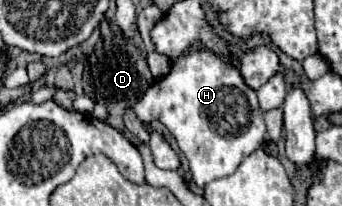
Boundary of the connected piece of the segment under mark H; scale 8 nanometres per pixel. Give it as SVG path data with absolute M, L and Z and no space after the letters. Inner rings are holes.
M193 50L189 54L183 54L171 64L171 72L155 82L141 102L133 108L135 114L143 124L149 124L151 120L159 120L167 126L167 130L175 136L179 150L187 156L189 160L189 170L193 176L193 182L197 186L205 186L211 180L223 178L233 174L237 170L239 162L255 152L263 142L265 142L265 120L263 120L263 110L259 108L257 94L249 86L245 86L239 70L231 64L221 62L215 54L205 52L205 50Z

